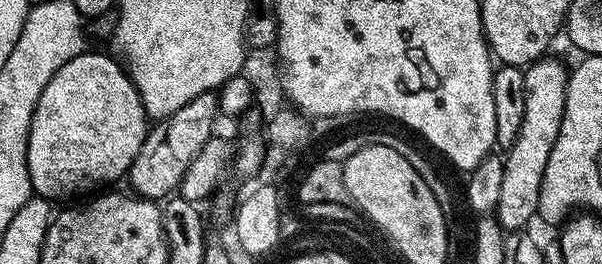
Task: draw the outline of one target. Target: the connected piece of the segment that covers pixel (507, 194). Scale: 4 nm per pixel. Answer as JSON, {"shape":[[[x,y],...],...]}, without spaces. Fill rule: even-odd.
{"shape":[[[548,60],[533,61],[524,69],[526,112],[522,114],[522,131],[518,131],[518,139],[503,154],[502,191],[494,210],[496,220],[505,231],[523,230],[528,220],[539,214],[542,175],[546,175],[546,163],[550,163],[550,151],[554,151],[562,127],[570,73],[567,68],[564,70],[562,62]]]}

